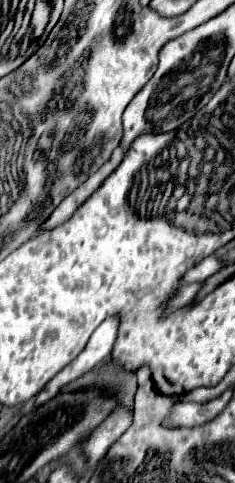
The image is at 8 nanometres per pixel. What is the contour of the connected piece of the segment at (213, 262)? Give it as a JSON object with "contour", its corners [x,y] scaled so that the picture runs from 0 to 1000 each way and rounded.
{"contour":[[[915,530],[872,534],[864,542],[847,542],[830,555],[804,555],[770,576],[779,588],[821,588],[821,584],[864,584],[881,571],[915,567],[932,559],[932,538]]]}

